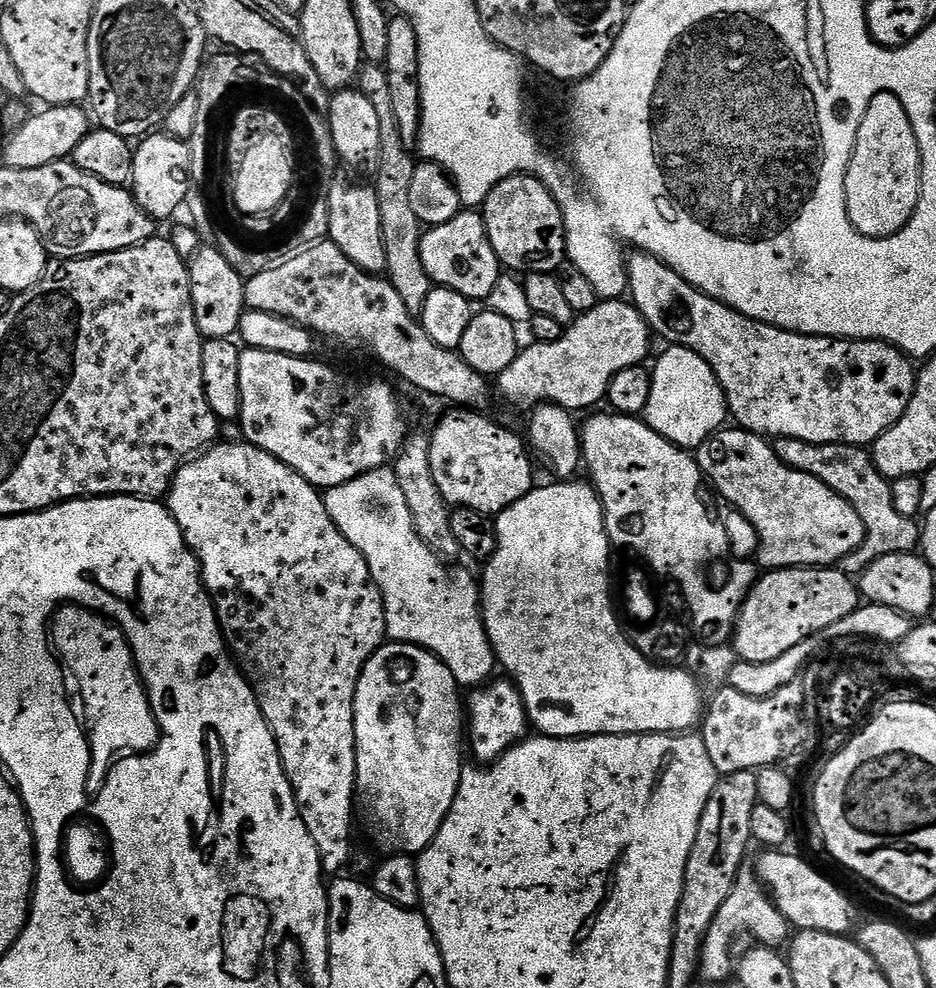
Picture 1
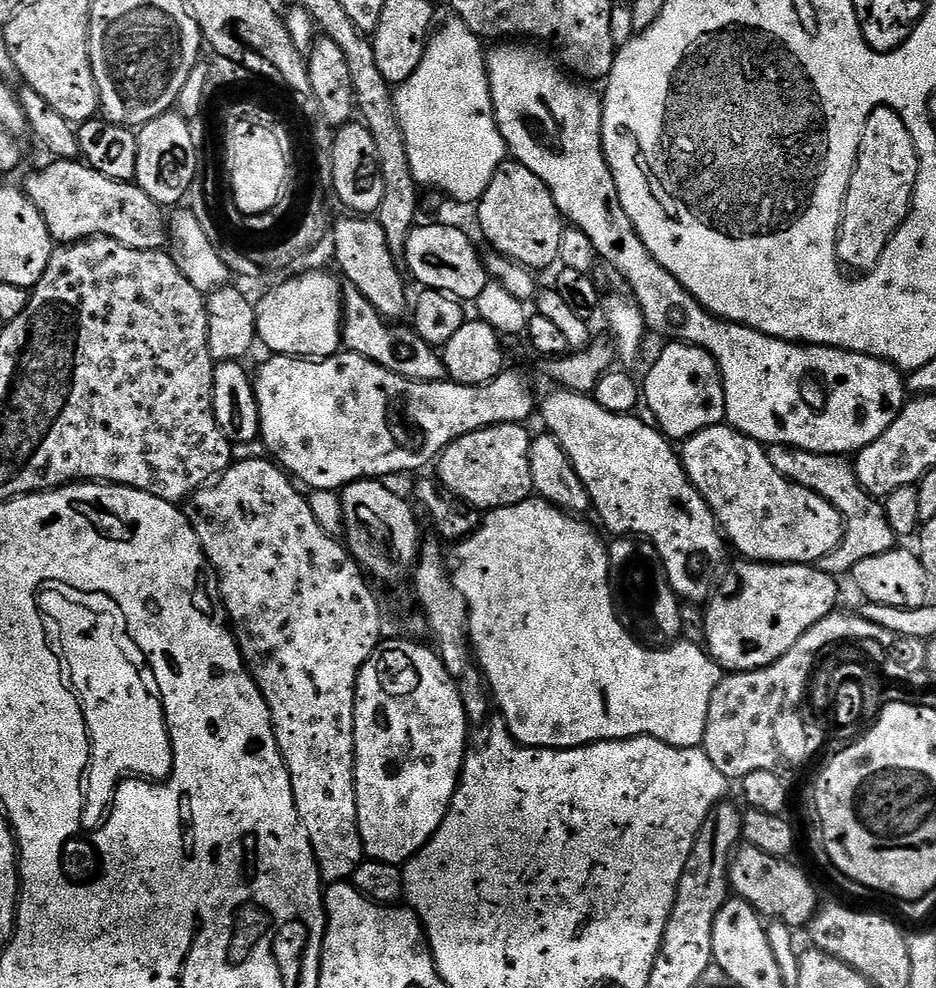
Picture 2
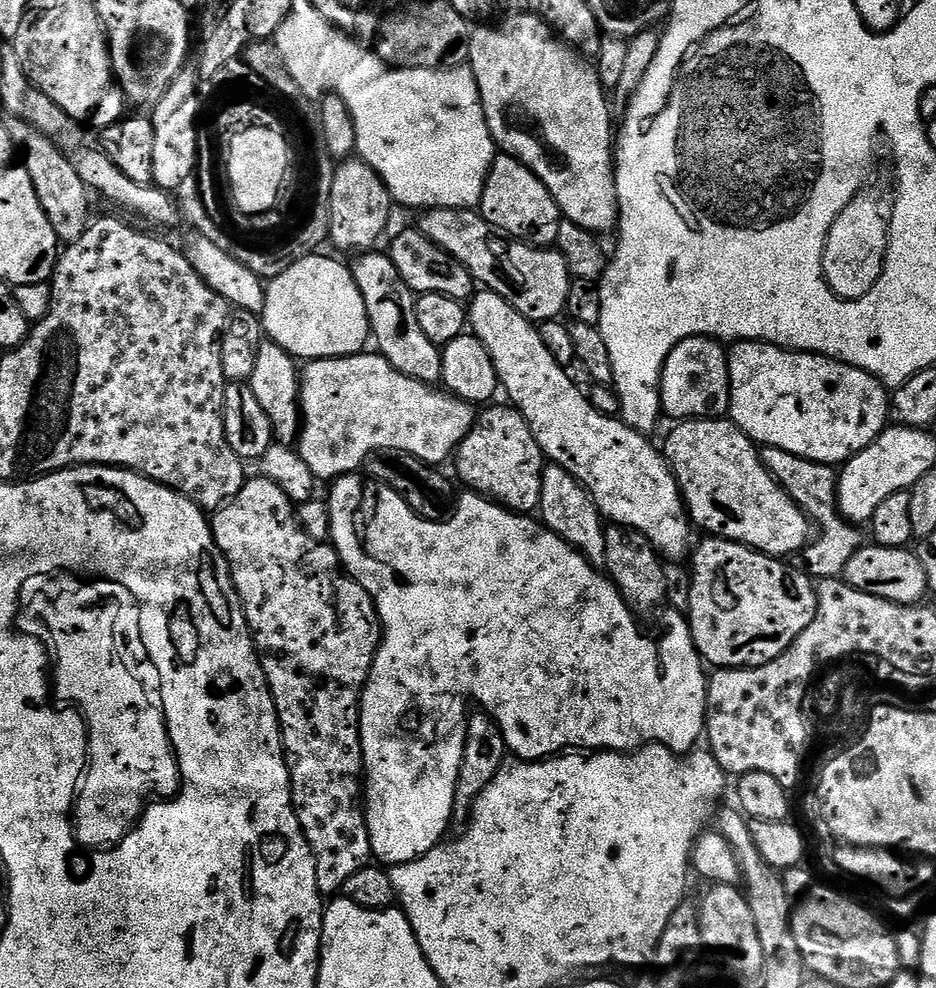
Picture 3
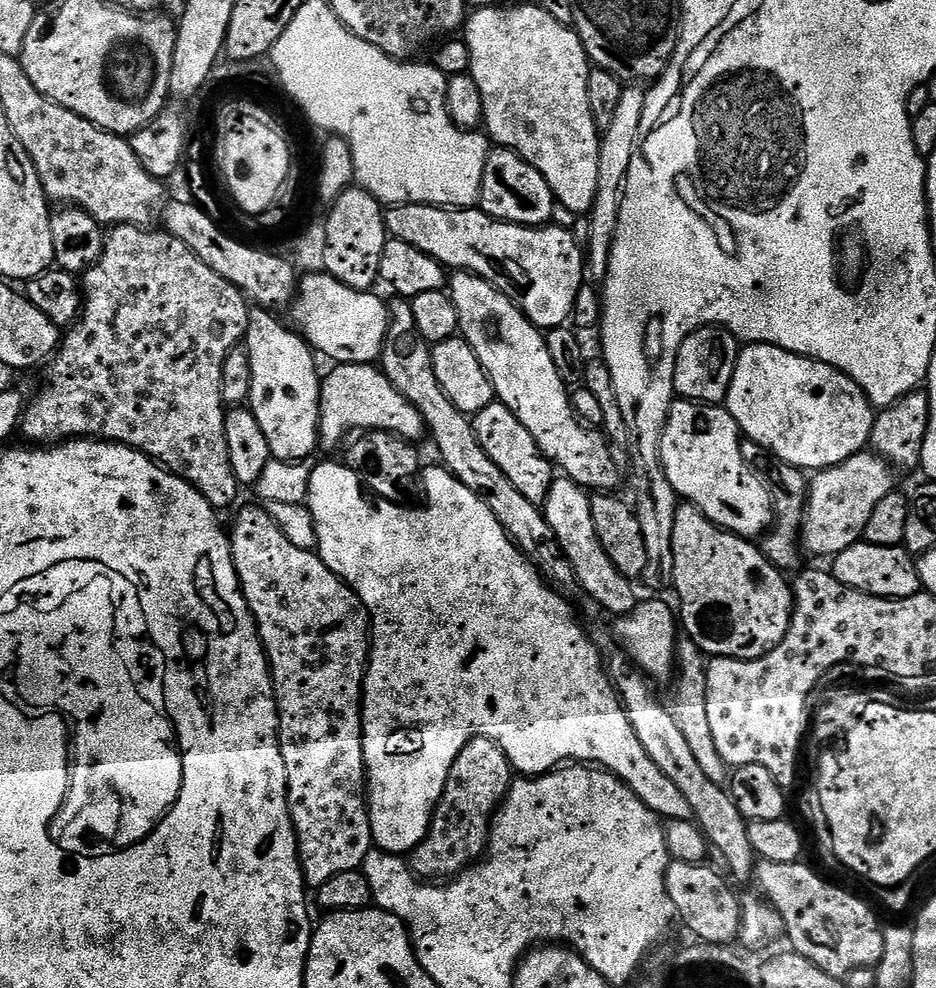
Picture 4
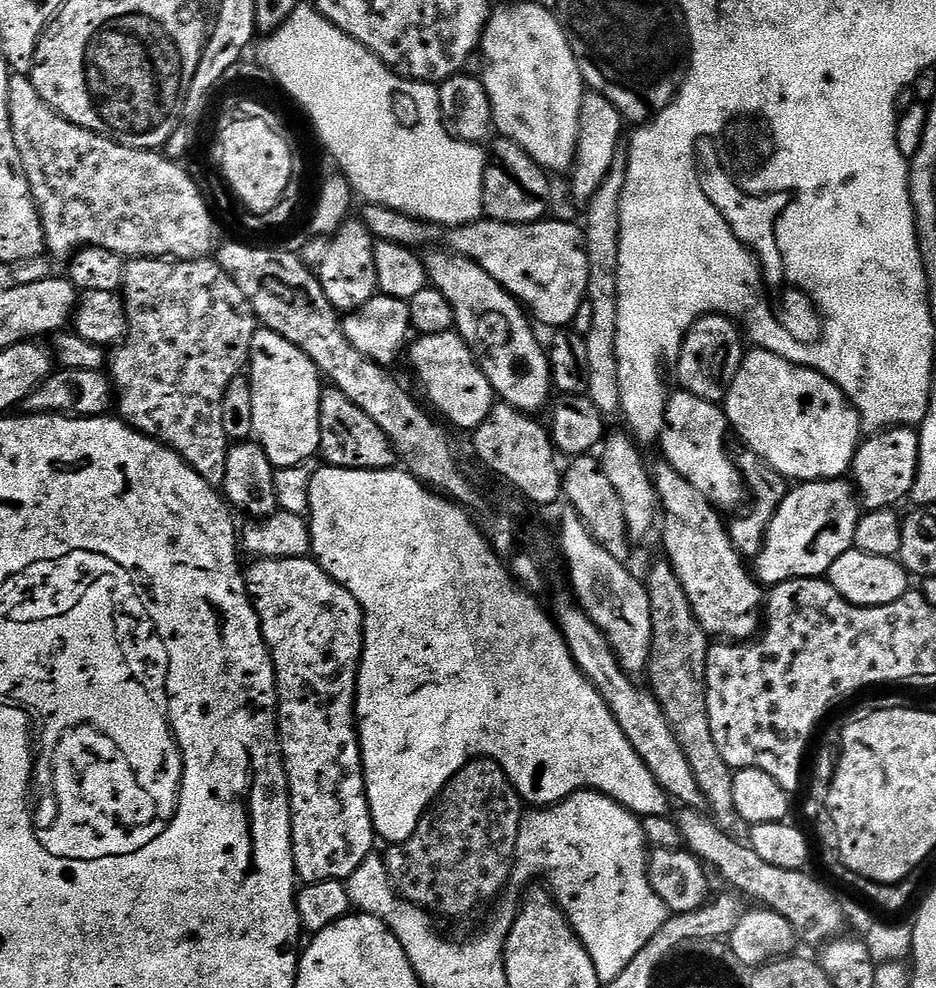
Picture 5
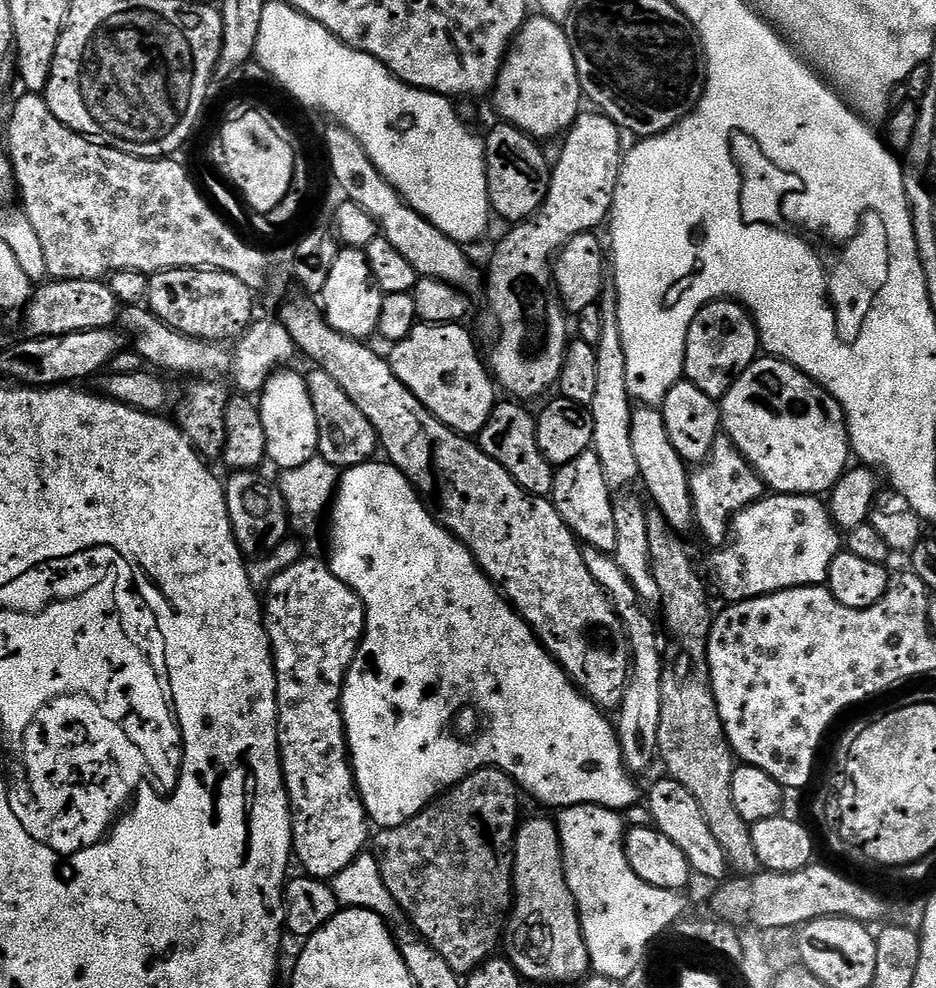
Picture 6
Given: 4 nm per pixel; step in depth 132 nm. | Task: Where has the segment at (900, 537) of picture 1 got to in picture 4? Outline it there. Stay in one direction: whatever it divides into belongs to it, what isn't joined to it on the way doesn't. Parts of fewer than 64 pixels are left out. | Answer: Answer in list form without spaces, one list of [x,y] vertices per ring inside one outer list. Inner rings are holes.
[[[747,438],[741,439],[740,449],[742,450],[742,458],[751,463],[753,472],[757,473],[760,479],[767,484],[768,493],[772,496],[774,519],[771,528],[764,533],[759,541],[760,553],[781,572],[785,574],[799,573],[805,567],[804,559],[806,559],[805,553],[802,551],[802,533],[804,531],[804,517],[808,510],[809,477],[801,469],[782,462],[777,456],[764,451],[763,448],[755,447],[752,441]]]

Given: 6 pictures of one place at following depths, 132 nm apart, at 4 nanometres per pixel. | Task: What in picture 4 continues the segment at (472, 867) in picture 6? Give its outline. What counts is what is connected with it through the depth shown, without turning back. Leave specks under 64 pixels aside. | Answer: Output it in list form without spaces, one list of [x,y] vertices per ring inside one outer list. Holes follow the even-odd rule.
[[[476,736],[454,758],[428,832],[410,853],[410,867],[417,876],[428,882],[444,882],[471,868],[487,853],[492,817],[507,798],[514,779],[513,761],[504,751],[505,745]]]

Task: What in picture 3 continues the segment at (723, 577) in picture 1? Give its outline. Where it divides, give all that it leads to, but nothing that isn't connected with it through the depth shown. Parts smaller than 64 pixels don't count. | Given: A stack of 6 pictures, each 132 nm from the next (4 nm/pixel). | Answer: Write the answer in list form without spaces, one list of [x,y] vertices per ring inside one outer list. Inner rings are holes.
[[[480,290],[471,297],[466,308],[471,331],[486,346],[500,379],[500,388],[508,391],[511,407],[517,408],[526,418],[538,446],[551,463],[562,466],[580,484],[587,488],[592,501],[598,506],[601,517],[612,524],[641,532],[665,561],[680,562],[689,555],[688,528],[690,517],[686,511],[676,475],[661,449],[651,444],[649,437],[636,432],[629,424],[614,416],[604,416],[594,410],[587,395],[568,377],[569,373],[550,355],[542,343],[539,327],[528,320],[510,302],[498,294]]]

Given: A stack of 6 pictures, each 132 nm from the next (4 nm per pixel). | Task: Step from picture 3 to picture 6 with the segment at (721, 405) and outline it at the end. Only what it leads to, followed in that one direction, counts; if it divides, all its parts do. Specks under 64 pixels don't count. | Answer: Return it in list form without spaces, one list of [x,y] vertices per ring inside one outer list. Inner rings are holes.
[[[712,300],[690,322],[684,347],[684,376],[711,400],[723,401],[734,382],[758,359],[760,336],[748,309],[734,300]]]

